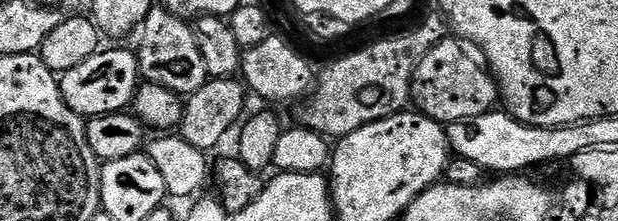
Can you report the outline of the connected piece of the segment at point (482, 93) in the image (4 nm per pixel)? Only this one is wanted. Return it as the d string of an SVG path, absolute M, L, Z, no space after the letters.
M444 39L431 48L419 60L419 66L411 80L411 101L414 108L440 123L464 121L485 115L492 112L500 100L499 87L488 66L462 40L451 40Z

